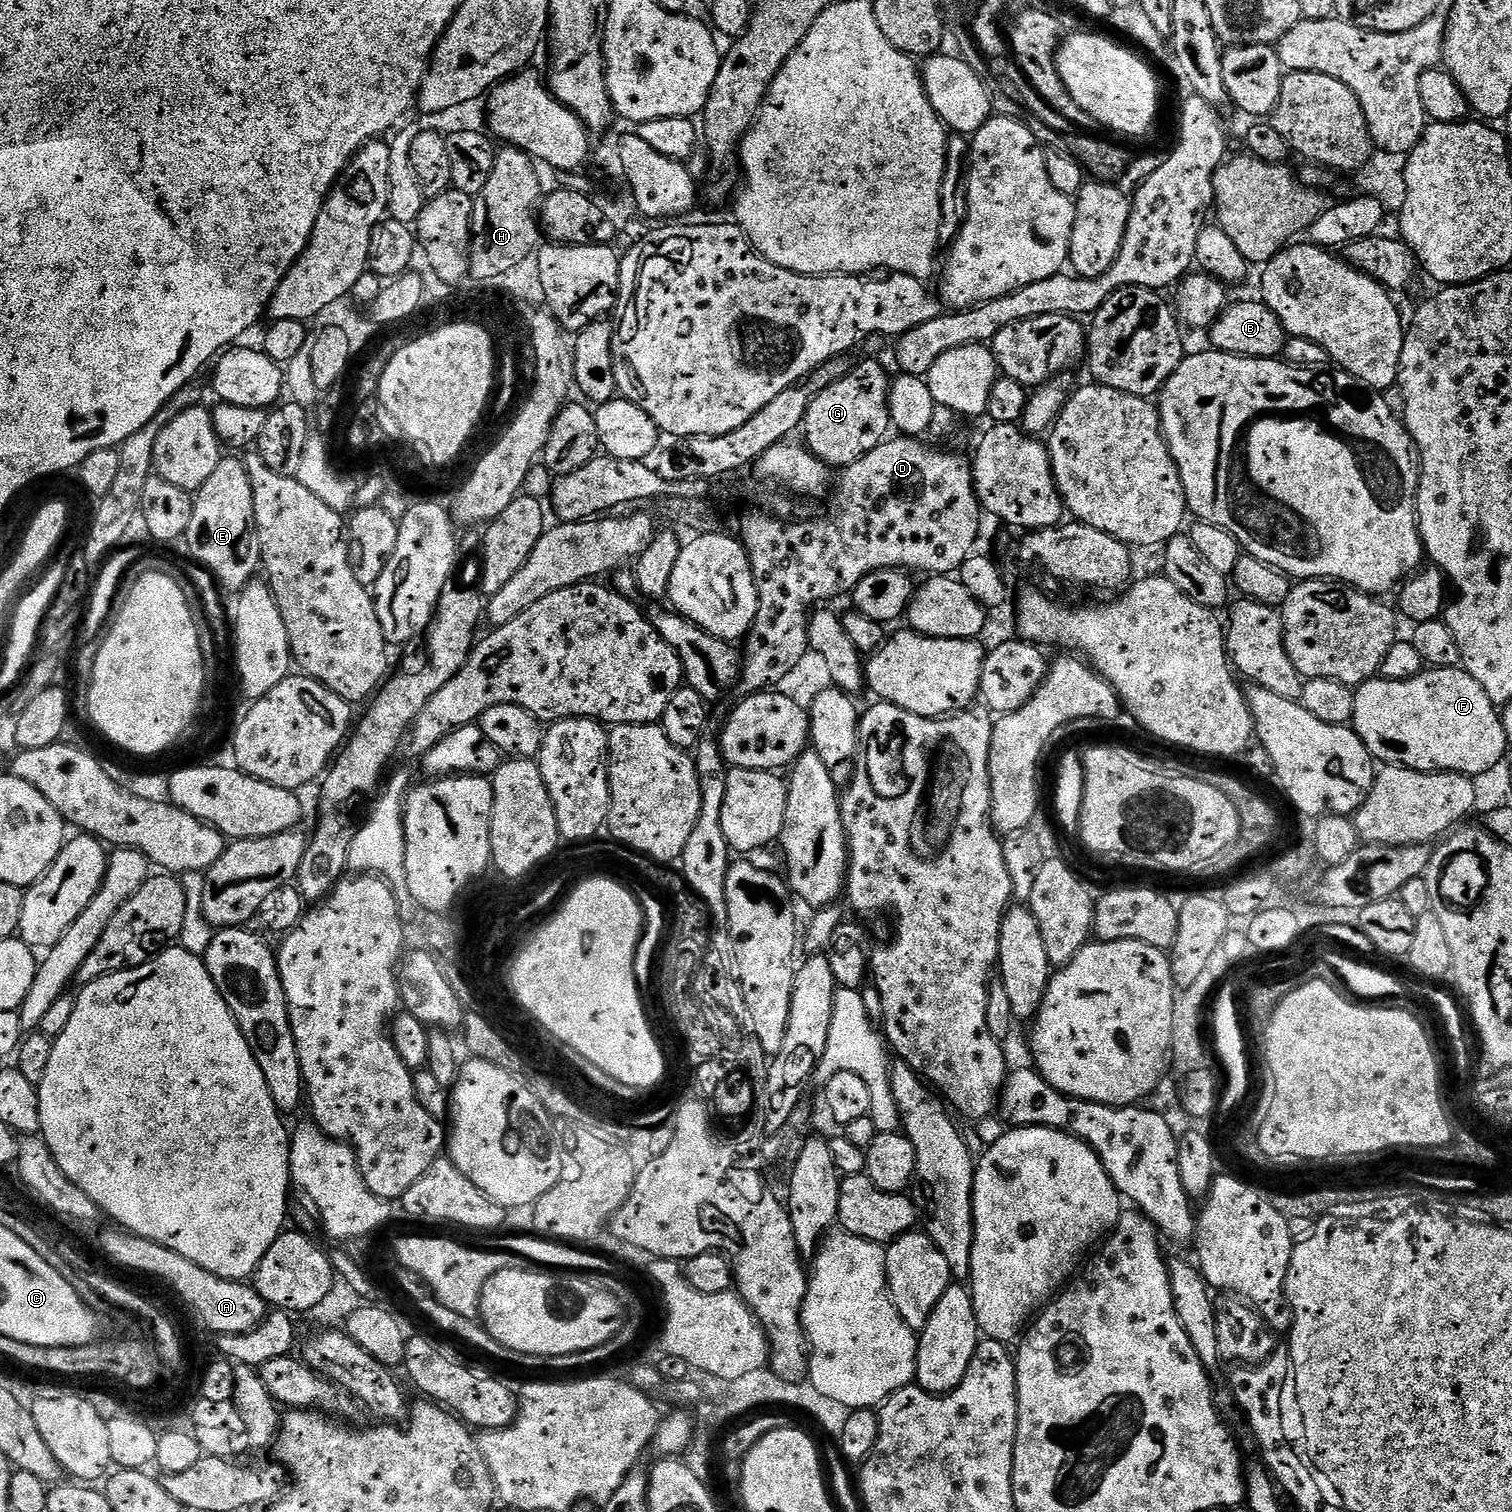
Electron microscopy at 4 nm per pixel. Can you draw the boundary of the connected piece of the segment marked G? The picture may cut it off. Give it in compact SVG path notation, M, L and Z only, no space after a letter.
M864 360L857 363L851 372L848 372L838 382L826 386L818 395L812 397L810 406L806 410L806 418L802 425L802 440L810 451L823 464L833 470L839 470L866 458L870 450L889 439L892 419L888 409L888 394L890 391L890 375L876 360Z

